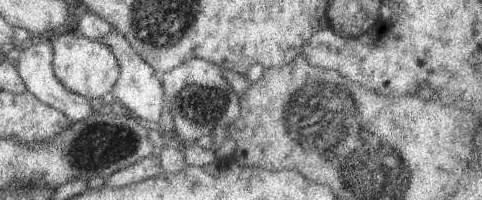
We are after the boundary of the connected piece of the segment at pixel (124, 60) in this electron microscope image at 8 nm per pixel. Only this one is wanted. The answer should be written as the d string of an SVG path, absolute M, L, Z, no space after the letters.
M116 30L110 35L106 35L99 42L112 50L120 65L120 77L116 81L114 89L111 91L110 100L119 101L121 105L129 109L133 115L148 125L156 126L160 124L162 112L165 112L163 87L158 73L136 53L136 49L128 43L124 35L120 35Z

